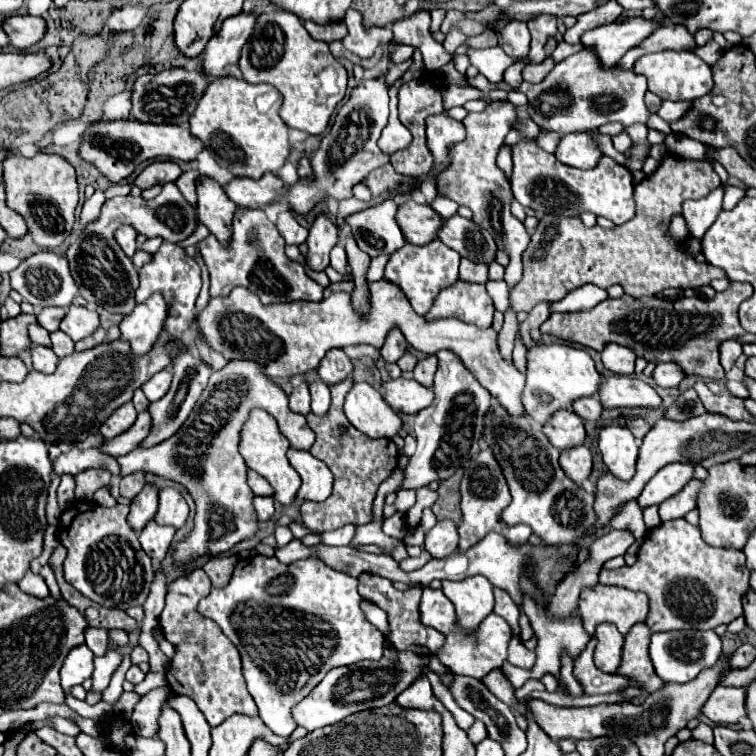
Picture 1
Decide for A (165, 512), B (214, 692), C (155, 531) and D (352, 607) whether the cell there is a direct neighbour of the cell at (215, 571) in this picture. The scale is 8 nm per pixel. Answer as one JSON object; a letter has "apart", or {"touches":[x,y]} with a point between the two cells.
{"A":"apart","B":{"touches":[207,576]},"C":"apart","D":{"touches":[228,579]}}

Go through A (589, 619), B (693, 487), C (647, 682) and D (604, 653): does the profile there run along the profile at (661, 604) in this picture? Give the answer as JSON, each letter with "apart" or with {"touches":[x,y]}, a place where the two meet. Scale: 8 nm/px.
{"A":{"touches":[632,590]},"B":{"touches":[672,519]},"C":{"touches":[648,626]},"D":"apart"}

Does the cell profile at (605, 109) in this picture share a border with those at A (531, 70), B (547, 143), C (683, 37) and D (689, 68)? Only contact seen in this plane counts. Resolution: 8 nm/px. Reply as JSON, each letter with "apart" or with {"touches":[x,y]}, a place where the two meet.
{"A":{"touches":[543,78]},"B":{"touches":[549,129]},"C":{"touches":[624,68]},"D":{"touches":[643,75]}}

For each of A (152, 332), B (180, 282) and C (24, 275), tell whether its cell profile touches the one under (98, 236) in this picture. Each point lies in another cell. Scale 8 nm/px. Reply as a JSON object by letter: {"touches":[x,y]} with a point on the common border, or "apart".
{"A":{"touches":[131,310]},"B":{"touches":[137,286]},"C":{"touches":[71,274]}}

